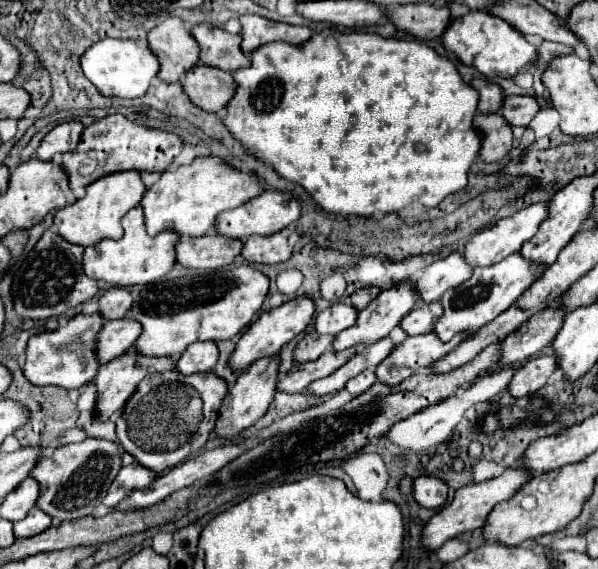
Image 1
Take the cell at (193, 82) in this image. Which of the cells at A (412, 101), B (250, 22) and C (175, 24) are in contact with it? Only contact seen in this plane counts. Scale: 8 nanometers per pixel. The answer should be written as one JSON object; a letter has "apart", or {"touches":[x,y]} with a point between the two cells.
{"A":{"touches":[234,91]},"B":"apart","C":{"touches":[187,71]}}

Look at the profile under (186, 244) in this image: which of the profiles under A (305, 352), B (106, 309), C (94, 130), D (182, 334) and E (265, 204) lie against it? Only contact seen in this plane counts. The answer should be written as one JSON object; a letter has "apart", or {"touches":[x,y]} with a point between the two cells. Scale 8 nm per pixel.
{"A":"apart","B":"apart","C":"apart","D":{"touches":[216,269]},"E":{"touches":[226,237]}}

